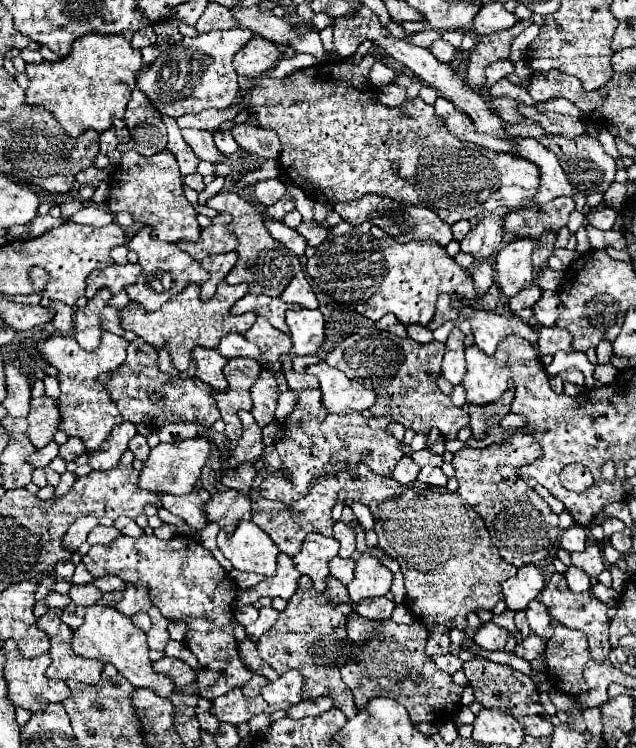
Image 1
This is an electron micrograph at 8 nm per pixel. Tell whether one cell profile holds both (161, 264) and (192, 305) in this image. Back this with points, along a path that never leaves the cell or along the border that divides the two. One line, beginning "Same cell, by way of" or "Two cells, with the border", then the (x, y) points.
Two cells, with the border (132, 301), (139, 303), (149, 312), (157, 311), (173, 296), (184, 291), (188, 285), (192, 283), (201, 285)

